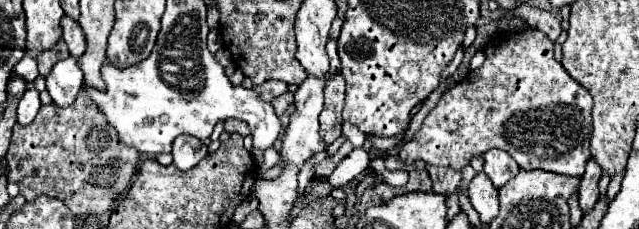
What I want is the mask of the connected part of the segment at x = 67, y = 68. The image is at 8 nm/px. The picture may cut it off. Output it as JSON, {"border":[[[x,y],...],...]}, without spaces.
{"border":[[[68,56],[60,60],[46,78],[46,90],[52,96],[52,102],[60,108],[70,106],[82,88],[82,72],[78,60]]]}

